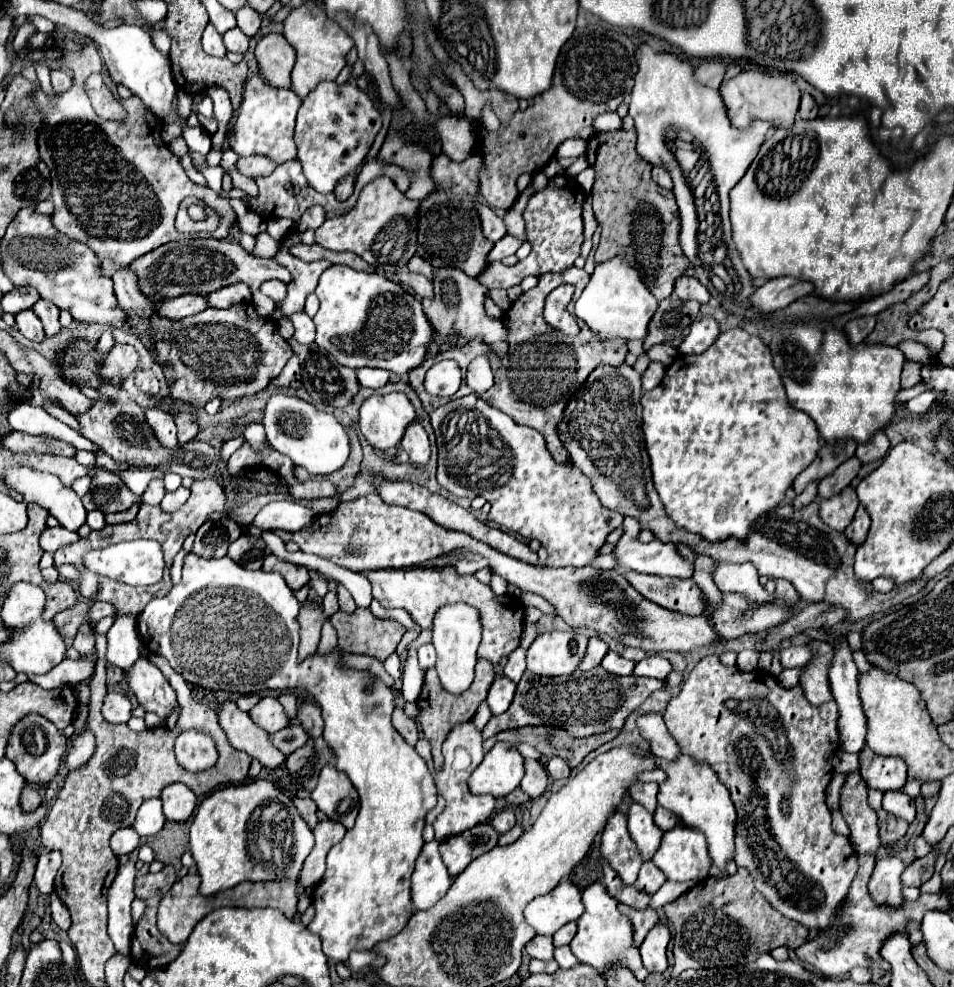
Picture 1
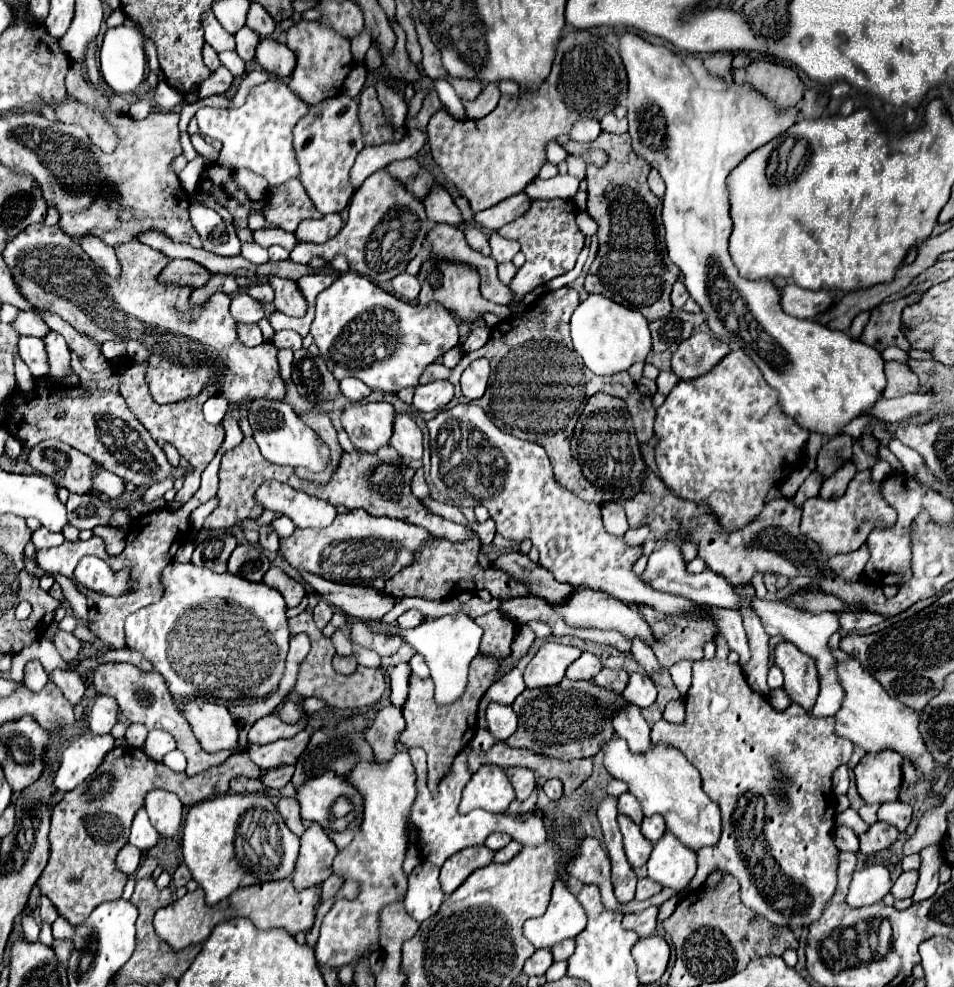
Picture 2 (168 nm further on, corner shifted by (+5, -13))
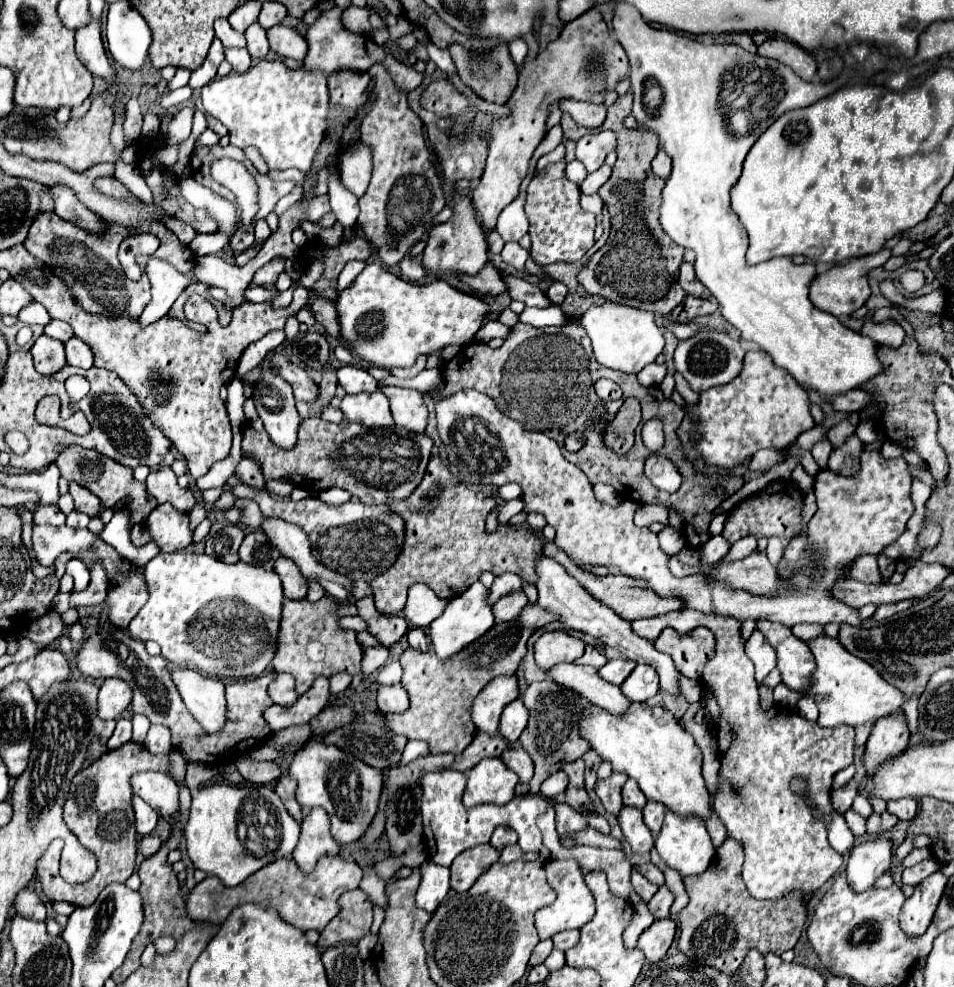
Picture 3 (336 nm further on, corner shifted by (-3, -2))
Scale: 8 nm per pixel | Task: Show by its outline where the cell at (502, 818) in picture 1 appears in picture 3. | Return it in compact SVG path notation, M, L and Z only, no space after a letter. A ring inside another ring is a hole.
M496 827L496 831L492 833L492 839L490 839L490 845L492 845L494 849L502 851L506 845L516 843L516 839L518 839L516 831L512 831L512 829L508 829L508 827Z

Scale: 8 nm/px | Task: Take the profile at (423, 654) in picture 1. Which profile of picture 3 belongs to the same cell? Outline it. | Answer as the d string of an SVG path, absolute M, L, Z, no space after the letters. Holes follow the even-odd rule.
M412 629L408 631L408 643L412 649L418 649L418 651L430 651L428 647L428 637L422 629Z

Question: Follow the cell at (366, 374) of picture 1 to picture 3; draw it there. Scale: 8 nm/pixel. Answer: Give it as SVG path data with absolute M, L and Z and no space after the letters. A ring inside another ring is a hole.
M344 365L336 373L338 373L338 385L342 385L346 393L362 393L362 391L372 393L378 389L376 379L366 369L360 369L356 365Z

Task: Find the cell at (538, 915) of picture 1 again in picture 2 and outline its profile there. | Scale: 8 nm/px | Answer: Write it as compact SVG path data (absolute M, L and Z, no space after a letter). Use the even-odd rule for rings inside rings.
M556 880L554 890L552 890L552 900L550 900L550 904L548 904L546 914L544 914L544 916L538 916L538 918L530 918L528 922L524 922L524 936L526 936L536 948L552 948L554 944L566 940L566 938L578 936L584 928L586 928L584 908L582 908L580 902L576 900L576 896L568 892L566 884L564 884L562 880Z

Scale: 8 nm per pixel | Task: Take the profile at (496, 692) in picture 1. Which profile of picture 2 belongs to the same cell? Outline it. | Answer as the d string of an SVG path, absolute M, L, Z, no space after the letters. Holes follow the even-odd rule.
M498 702L488 704L486 722L488 722L488 730L498 740L506 740L518 726L518 718L516 718L514 710L510 706L504 706L504 704L498 704Z

